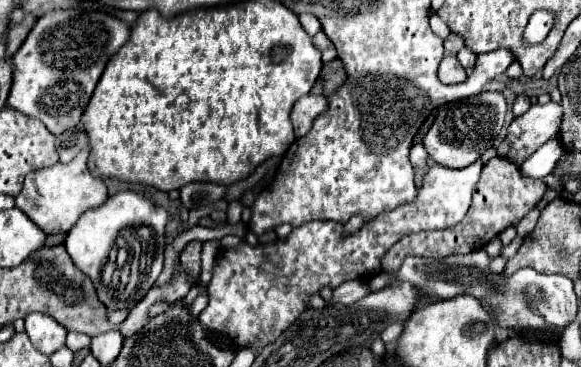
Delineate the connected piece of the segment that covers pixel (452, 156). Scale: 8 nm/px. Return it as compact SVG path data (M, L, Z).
M481 92L463 100L455 100L439 108L435 122L423 140L423 146L429 152L429 156L441 166L447 168L469 166L475 160L479 160L485 150L493 148L493 142L503 126L505 110L507 102L503 92Z

